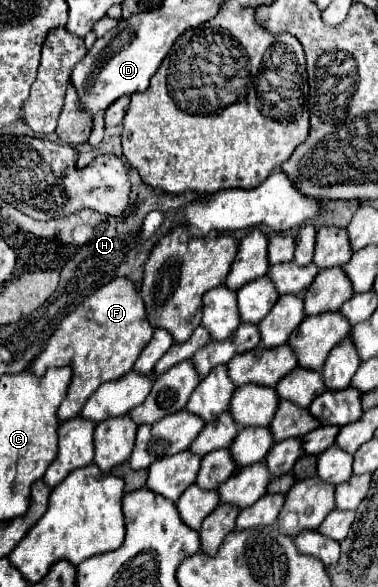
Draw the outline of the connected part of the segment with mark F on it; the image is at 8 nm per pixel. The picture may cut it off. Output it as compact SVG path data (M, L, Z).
M117 278L87 296L77 310L65 316L53 336L49 338L45 350L35 360L31 372L41 376L51 366L73 366L73 380L69 392L59 406L59 420L65 422L79 414L87 398L103 384L121 378L129 372L139 358L141 350L149 344L153 336L153 326L147 318L145 302L137 286L129 278Z

